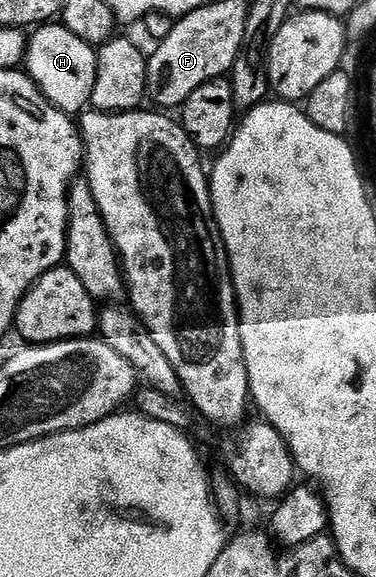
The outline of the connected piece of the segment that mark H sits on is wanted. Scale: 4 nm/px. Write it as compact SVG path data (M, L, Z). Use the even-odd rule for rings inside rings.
M48 21L36 26L30 32L27 45L27 58L25 60L26 74L31 76L32 81L41 89L41 93L57 109L61 109L72 117L88 110L93 97L93 85L97 81L97 51L89 46L81 37L69 33L69 29L59 21Z

